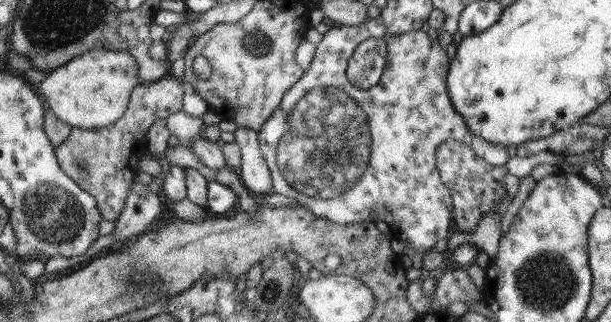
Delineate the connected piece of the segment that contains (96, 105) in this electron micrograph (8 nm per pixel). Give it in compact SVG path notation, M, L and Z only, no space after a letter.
M103 47L85 51L48 73L36 87L38 96L59 120L70 127L97 129L110 126L126 111L132 90L140 85L138 65L127 51Z

